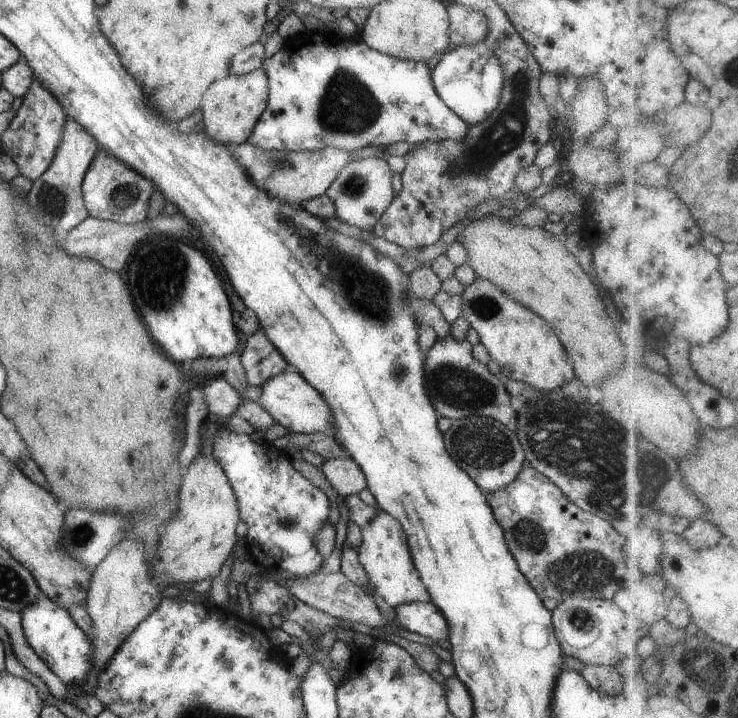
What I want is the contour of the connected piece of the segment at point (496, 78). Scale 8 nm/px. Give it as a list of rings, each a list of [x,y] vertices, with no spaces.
[[[484,41],[453,47],[430,71],[430,76],[444,104],[469,127],[482,123],[500,104],[505,77],[503,66]]]

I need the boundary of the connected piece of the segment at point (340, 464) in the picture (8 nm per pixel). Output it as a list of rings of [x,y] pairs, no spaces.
[[[350,456],[340,458],[326,458],[322,464],[322,471],[337,496],[348,497],[358,495],[367,488],[366,478],[358,464]]]

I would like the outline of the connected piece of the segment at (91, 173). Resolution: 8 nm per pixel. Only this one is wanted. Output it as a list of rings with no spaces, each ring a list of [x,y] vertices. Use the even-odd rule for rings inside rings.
[[[99,148],[82,182],[84,205],[89,216],[124,225],[138,224],[148,219],[149,201],[154,190],[155,186],[148,178],[124,166],[104,148]]]

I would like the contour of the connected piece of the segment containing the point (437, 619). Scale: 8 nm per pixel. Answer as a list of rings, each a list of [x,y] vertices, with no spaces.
[[[412,602],[395,609],[395,621],[404,629],[435,643],[448,638],[448,622],[431,602]]]

